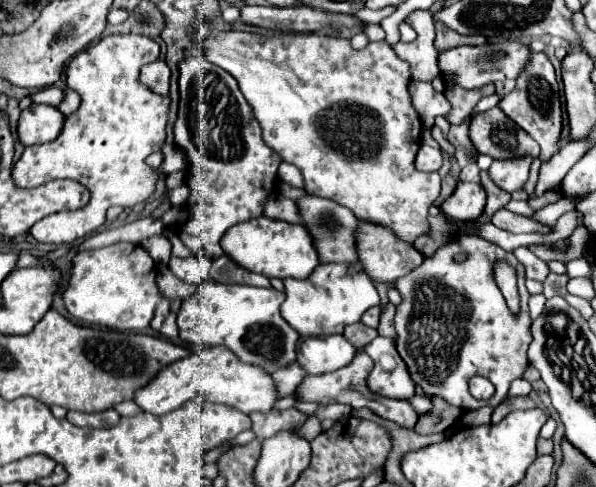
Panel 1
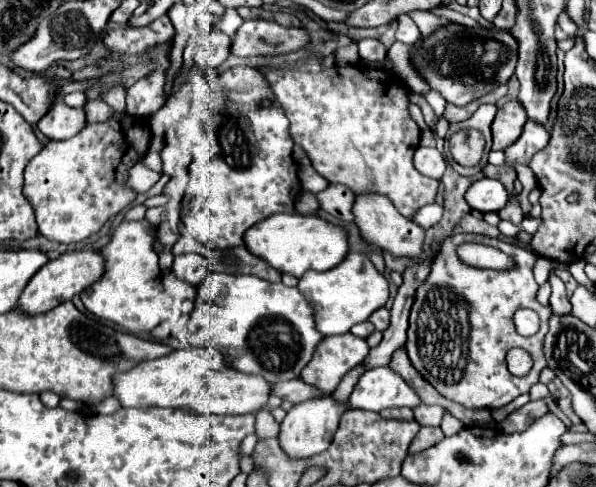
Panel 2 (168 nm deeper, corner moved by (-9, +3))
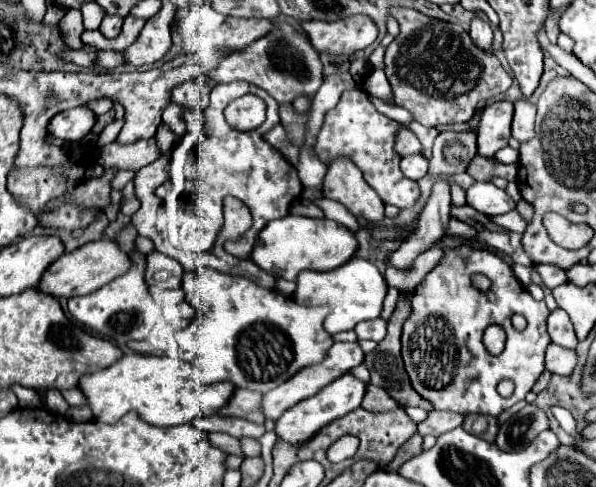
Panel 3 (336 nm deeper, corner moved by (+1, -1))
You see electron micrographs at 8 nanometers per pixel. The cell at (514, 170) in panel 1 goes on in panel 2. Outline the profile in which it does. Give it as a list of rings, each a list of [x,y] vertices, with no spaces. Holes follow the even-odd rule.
[[[526,121],[522,135],[516,143],[506,149],[506,163],[512,167],[514,163],[528,165],[532,155],[548,145],[548,131],[544,125],[536,125],[536,121]]]

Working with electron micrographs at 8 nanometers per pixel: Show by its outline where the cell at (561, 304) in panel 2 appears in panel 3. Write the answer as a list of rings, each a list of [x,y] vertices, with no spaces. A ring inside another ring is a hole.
[[[562,309],[550,311],[550,315],[548,315],[548,333],[550,333],[550,339],[558,345],[566,345],[566,347],[572,349],[578,343],[576,335],[574,335],[572,321],[566,315],[566,311],[562,311]]]

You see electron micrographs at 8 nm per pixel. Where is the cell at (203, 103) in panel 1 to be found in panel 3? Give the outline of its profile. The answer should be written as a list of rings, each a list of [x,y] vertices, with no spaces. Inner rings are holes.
[[[246,81],[218,83],[218,85],[214,85],[214,89],[210,93],[210,105],[204,111],[204,115],[206,115],[206,123],[204,123],[204,131],[202,131],[202,141],[196,149],[196,175],[192,181],[192,213],[182,213],[182,217],[178,217],[182,249],[192,251],[192,253],[206,253],[210,247],[214,247],[216,237],[224,225],[222,199],[226,195],[234,195],[248,205],[254,223],[252,223],[252,229],[248,229],[240,239],[226,241],[224,249],[230,255],[248,257],[254,247],[254,241],[258,237],[258,231],[268,221],[286,217],[292,201],[296,201],[302,193],[302,183],[298,179],[296,169],[278,153],[278,149],[274,149],[264,139],[264,133],[268,133],[280,121],[278,119],[278,103],[264,89],[258,89],[256,85],[250,85]],[[246,93],[252,93],[252,95],[264,99],[268,113],[266,113],[266,121],[258,129],[242,133],[242,131],[232,129],[226,123],[224,107],[230,101],[234,101],[236,97],[242,97]]]

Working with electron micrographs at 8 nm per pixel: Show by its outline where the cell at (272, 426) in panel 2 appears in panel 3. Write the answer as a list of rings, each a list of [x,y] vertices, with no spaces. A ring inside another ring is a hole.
[[[244,437],[242,439],[242,451],[248,455],[248,457],[260,457],[260,441],[256,441],[254,437]]]

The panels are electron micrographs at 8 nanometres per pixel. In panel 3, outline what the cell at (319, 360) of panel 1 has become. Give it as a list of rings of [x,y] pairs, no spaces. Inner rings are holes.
[[[334,343],[334,345],[328,349],[328,353],[326,353],[326,357],[324,357],[322,363],[314,363],[314,365],[308,365],[308,367],[300,369],[290,381],[278,385],[278,389],[272,389],[270,393],[264,395],[264,399],[262,399],[264,415],[276,421],[286,409],[290,409],[292,405],[296,405],[296,403],[302,401],[302,399],[308,399],[308,397],[316,395],[316,393],[322,391],[328,383],[332,383],[334,379],[338,379],[340,375],[344,375],[348,369],[360,365],[362,361],[364,361],[364,353],[362,353],[362,349],[360,349],[358,343]]]

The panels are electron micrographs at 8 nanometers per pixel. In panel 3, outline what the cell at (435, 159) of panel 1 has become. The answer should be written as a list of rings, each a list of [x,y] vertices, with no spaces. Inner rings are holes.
[[[408,155],[408,157],[402,157],[400,169],[402,169],[402,173],[408,179],[418,181],[418,179],[426,177],[426,173],[428,173],[428,161],[422,155]]]

